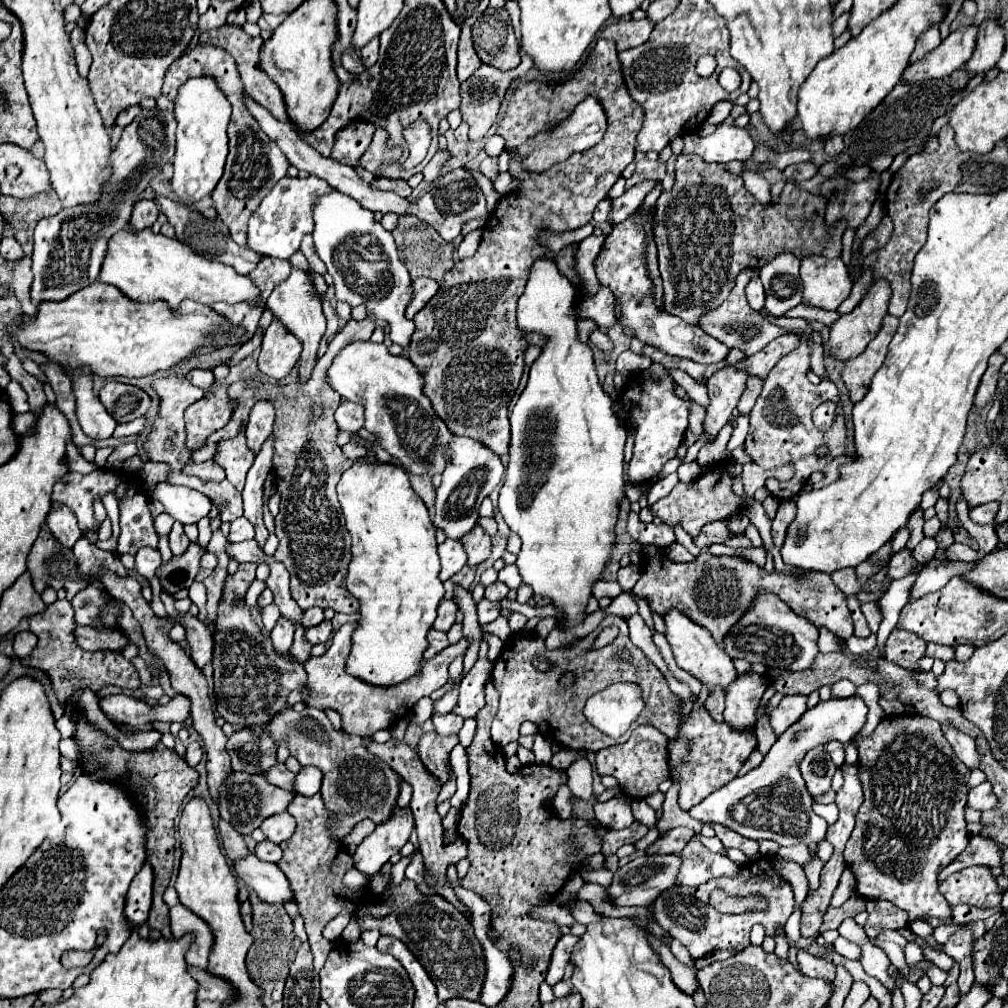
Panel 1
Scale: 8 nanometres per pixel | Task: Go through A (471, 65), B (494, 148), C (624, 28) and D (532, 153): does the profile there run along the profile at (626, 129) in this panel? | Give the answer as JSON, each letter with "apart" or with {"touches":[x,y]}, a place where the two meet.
{"A":"apart","B":{"touches":[502,138]},"C":{"touches":[612,40]},"D":{"touches":[555,126]}}

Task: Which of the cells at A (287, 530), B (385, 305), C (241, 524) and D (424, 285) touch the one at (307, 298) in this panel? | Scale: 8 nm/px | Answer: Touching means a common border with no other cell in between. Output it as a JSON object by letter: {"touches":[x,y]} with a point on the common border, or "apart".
{"A":{"touches":[310,374]},"B":"apart","C":"apart","D":"apart"}

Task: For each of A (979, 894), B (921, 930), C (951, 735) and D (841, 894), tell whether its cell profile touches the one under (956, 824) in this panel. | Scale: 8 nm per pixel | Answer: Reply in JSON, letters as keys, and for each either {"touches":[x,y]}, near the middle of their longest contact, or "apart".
{"A":{"touches":[942,895]},"B":{"touches":[916,920]},"C":{"touches":[952,748]},"D":{"touches":[854,876]}}

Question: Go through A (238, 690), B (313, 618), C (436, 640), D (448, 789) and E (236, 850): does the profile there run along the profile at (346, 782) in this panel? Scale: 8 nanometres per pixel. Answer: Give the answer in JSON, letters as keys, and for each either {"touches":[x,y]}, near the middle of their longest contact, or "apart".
{"A":{"touches":[274,715]},"B":"apart","C":"apart","D":"apart","E":"apart"}

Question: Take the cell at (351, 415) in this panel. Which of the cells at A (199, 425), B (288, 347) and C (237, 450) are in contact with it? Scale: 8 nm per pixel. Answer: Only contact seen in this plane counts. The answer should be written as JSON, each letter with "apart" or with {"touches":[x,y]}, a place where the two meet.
{"A":"apart","B":"apart","C":"apart"}

